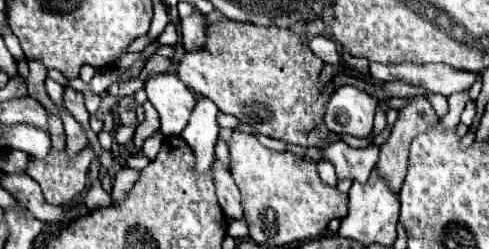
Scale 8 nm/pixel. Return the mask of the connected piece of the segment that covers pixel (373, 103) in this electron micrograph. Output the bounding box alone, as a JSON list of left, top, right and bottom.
[326,85,378,137]

